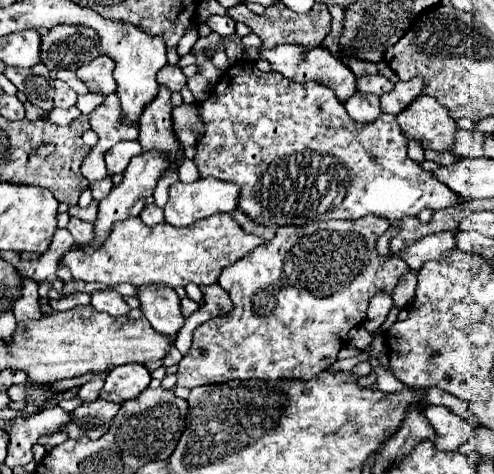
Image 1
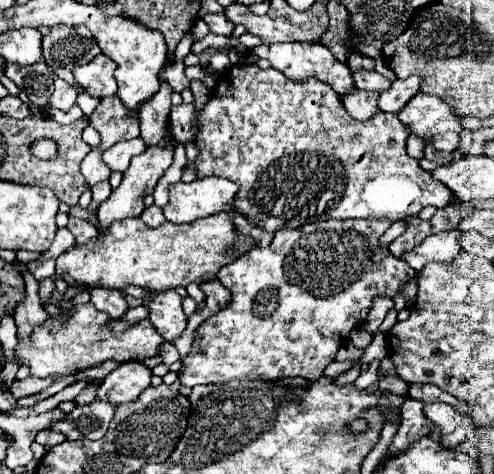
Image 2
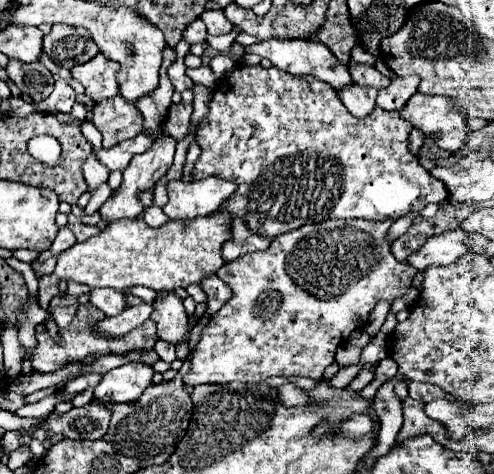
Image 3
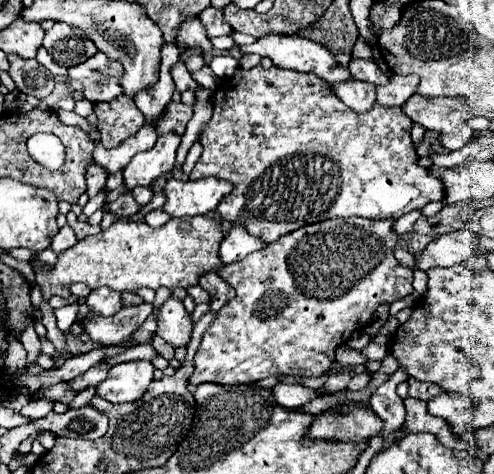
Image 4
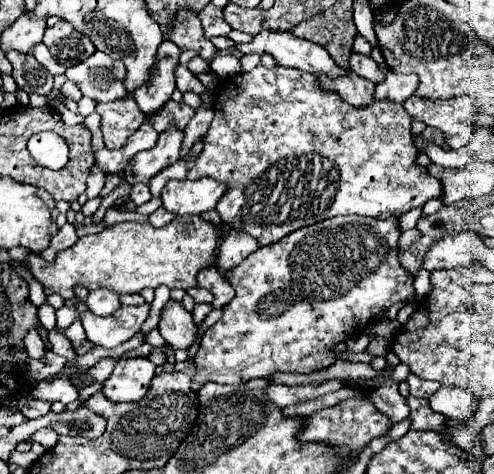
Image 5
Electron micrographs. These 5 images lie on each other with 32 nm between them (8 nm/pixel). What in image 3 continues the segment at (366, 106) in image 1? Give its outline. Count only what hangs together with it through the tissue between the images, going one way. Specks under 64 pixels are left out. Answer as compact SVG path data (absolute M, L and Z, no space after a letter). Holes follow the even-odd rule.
M350 84L348 88L344 88L344 92L338 92L338 98L356 118L364 118L376 108L376 96L376 88L360 88L356 84Z

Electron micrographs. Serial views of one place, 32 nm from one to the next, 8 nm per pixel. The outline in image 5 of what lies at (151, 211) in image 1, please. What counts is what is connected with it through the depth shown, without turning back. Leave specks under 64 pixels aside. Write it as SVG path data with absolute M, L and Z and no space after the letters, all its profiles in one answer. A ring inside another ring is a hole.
M160 206L156 212L152 212L152 214L148 216L148 222L150 222L154 228L160 228L160 226L168 224L172 218L174 218L174 216L172 216L170 212L164 212L164 208Z

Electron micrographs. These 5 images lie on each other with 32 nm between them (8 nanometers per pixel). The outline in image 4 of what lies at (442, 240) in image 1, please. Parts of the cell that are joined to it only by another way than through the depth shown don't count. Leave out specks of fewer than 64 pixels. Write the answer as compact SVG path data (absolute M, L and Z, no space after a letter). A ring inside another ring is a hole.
M456 230L450 234L442 234L434 240L428 242L428 246L414 256L416 268L426 270L434 266L452 266L460 264L460 260L466 260L470 252L478 252L476 248L476 238L470 230Z

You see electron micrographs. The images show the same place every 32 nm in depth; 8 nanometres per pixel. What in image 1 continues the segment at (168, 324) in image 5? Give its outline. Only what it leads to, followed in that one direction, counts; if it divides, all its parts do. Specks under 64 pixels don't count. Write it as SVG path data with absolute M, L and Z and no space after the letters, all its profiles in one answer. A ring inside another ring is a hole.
M156 284L138 286L136 292L140 310L144 318L150 322L150 326L164 336L178 334L178 328L182 328L184 324L178 294L168 286L156 286Z

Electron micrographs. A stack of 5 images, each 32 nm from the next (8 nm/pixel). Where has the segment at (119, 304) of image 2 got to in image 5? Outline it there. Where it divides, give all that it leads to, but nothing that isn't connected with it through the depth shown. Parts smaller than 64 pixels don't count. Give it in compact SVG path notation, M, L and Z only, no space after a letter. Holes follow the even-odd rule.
M108 288L92 290L86 298L86 304L88 304L90 312L94 312L96 316L112 316L120 308L118 294L110 292Z

